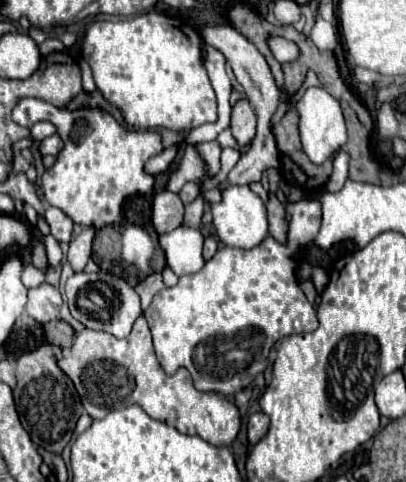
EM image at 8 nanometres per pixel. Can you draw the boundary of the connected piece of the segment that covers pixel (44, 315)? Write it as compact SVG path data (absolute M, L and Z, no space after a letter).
M41 283L39 287L31 289L31 317L39 323L47 323L59 317L61 295L49 283Z

